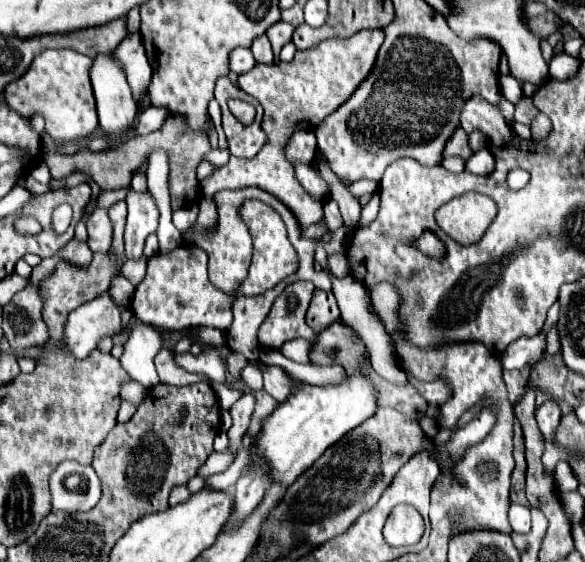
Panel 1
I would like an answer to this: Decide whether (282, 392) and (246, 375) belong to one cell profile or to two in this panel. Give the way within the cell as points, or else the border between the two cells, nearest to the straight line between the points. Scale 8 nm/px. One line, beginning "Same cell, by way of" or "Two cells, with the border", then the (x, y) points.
Two cells, with the border (256, 364), (258, 366), (258, 369), (261, 371), (263, 377), (263, 385), (261, 388)

